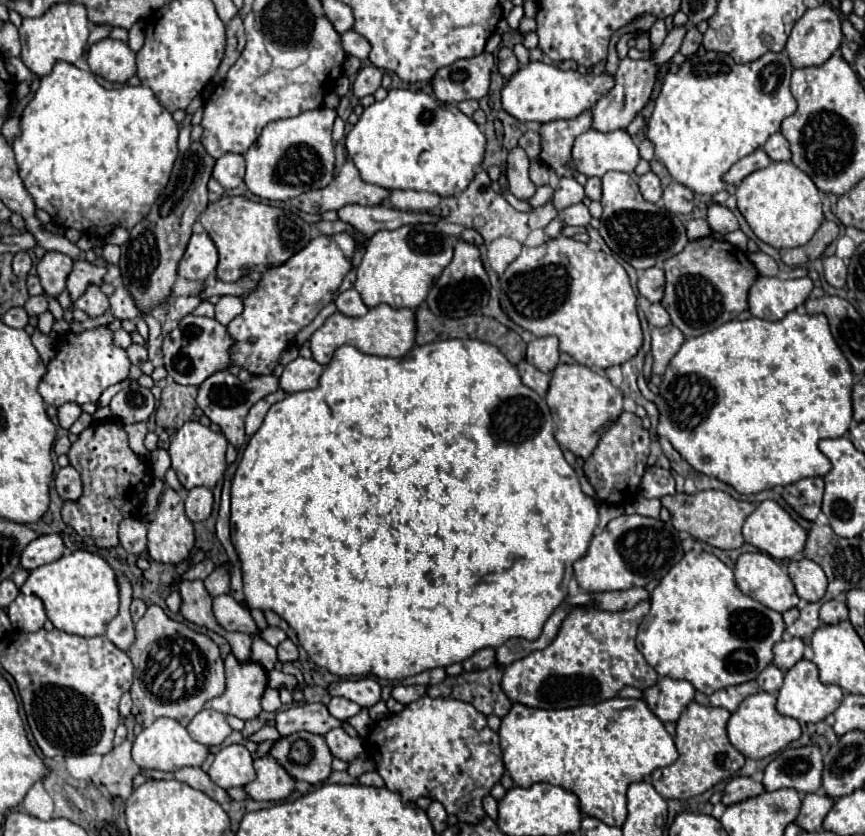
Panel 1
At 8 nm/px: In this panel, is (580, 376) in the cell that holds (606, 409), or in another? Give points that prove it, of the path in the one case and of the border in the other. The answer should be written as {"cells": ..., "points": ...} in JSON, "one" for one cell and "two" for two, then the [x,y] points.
{"cells":"one","points":[[589,393]]}

